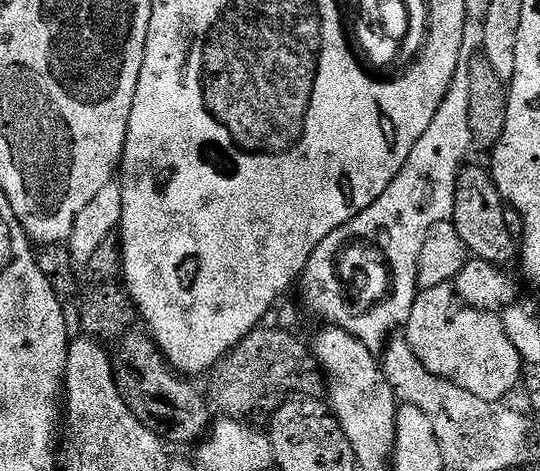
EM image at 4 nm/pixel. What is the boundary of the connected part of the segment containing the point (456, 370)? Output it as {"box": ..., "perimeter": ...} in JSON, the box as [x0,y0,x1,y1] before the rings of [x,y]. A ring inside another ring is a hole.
{"box":[404,283,524,400],"perimeter":[[[449,283],[423,288],[404,326],[404,337],[417,358],[434,375],[488,400],[502,400],[520,384],[524,361],[506,333],[501,315],[474,308],[461,299]]]}

